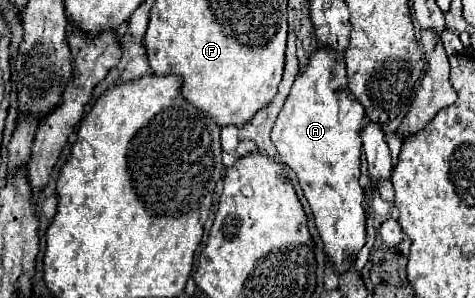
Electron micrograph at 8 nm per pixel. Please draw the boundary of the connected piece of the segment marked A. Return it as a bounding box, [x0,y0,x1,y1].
[271,47,365,271]

